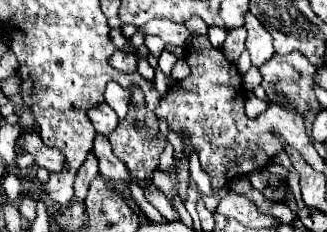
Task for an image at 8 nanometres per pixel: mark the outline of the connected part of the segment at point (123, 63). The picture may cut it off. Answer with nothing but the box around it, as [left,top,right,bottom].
[109,51,137,73]

